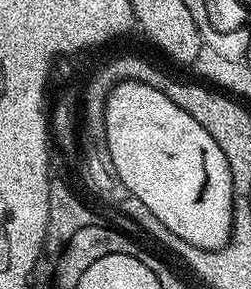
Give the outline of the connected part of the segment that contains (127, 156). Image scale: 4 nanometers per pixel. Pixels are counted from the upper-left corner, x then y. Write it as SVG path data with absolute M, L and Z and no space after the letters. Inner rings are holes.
M125 80L118 83L105 105L105 134L117 176L125 183L128 193L138 203L145 205L169 233L177 233L189 245L203 250L217 250L231 240L233 221L233 181L229 177L229 164L221 145L204 127L189 117L184 109L169 101L161 89L141 85L141 81Z

